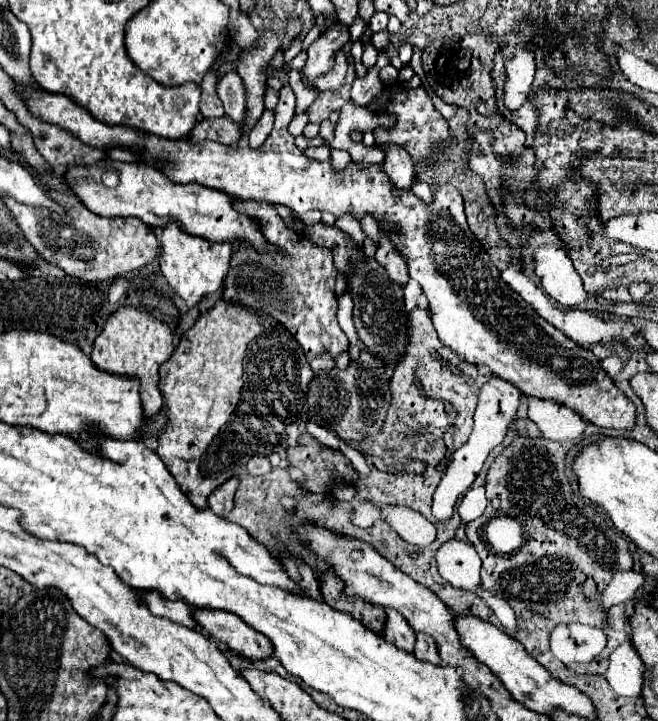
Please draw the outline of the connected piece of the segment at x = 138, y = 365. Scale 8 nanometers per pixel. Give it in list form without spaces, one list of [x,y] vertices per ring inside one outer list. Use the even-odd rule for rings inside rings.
[[[120,307],[106,321],[104,331],[96,337],[90,359],[96,365],[96,369],[102,369],[106,373],[136,377],[140,381],[140,399],[144,407],[144,417],[156,417],[156,413],[162,407],[162,397],[158,391],[158,367],[170,359],[172,351],[174,351],[172,331],[168,329],[166,323],[134,307]]]

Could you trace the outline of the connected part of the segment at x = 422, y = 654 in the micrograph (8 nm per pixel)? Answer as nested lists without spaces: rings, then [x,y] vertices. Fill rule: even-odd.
[[[416,633],[416,645],[414,645],[414,655],[420,659],[420,661],[428,661],[428,663],[442,663],[440,655],[438,655],[438,649],[436,649],[436,643],[430,635],[426,633]]]

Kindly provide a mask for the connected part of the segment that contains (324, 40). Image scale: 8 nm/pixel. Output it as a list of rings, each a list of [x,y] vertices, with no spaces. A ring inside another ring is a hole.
[[[336,25],[320,33],[320,37],[306,49],[308,61],[304,67],[304,75],[310,79],[316,79],[324,73],[328,73],[334,65],[334,53],[342,49],[348,43],[350,35],[344,25]]]

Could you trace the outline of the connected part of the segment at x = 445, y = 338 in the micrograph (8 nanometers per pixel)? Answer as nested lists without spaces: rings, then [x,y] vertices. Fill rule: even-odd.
[[[290,85],[280,89],[274,129],[260,149],[232,149],[228,145],[214,145],[214,141],[192,145],[188,141],[144,137],[134,129],[122,125],[110,127],[92,119],[88,111],[80,109],[66,95],[52,95],[46,91],[42,91],[40,97],[32,97],[32,93],[20,95],[28,101],[28,109],[36,109],[44,121],[64,125],[64,129],[92,147],[104,149],[104,145],[124,145],[142,149],[142,153],[162,165],[162,173],[176,183],[198,183],[236,199],[268,201],[296,213],[316,209],[322,213],[328,211],[336,219],[348,213],[358,221],[364,215],[372,215],[384,233],[398,233],[398,241],[392,241],[392,245],[406,259],[408,275],[420,283],[422,293],[428,297],[430,317],[440,341],[458,357],[464,357],[472,365],[486,365],[494,375],[512,381],[524,395],[566,405],[596,427],[634,429],[636,405],[614,385],[594,353],[568,341],[564,333],[544,321],[500,279],[500,273],[494,269],[492,261],[488,261],[488,253],[480,249],[480,243],[468,229],[460,191],[448,183],[436,185],[432,203],[426,205],[410,189],[394,187],[384,171],[384,163],[362,167],[350,161],[346,169],[334,169],[330,161],[308,159],[288,133],[288,123],[296,109],[296,97]]]

